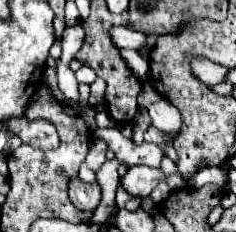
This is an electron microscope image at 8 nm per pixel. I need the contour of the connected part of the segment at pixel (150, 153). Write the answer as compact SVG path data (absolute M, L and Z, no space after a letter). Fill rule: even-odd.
M97 128L95 130L97 138L103 138L109 148L115 152L115 156L127 166L149 166L149 168L159 168L163 152L157 144L147 144L143 142L141 146L137 146L131 138L123 136L117 128Z

